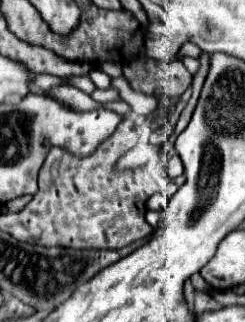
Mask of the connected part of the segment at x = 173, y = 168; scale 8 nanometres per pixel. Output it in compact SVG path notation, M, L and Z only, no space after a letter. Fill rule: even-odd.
M178 155L168 157L168 159L166 159L166 171L168 171L168 175L170 175L172 179L174 179L174 177L178 177L178 175L182 175L182 173L184 173L182 159L180 159Z

